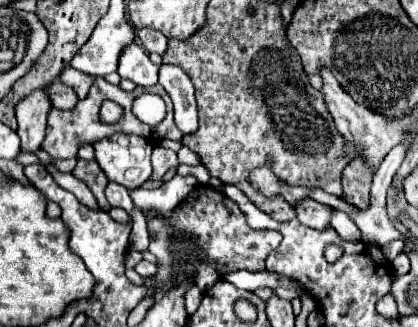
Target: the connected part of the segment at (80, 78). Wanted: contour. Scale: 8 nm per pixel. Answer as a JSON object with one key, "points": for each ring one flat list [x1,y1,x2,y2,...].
{"points":[[67,66,57,80,61,80,61,82,67,84,67,86,71,86,71,88,75,90,77,98,83,100,83,98,87,96,87,92,89,92,89,88,91,88,91,84,93,84,95,78,91,78,89,74,83,74,83,72,79,72,79,70]]}

